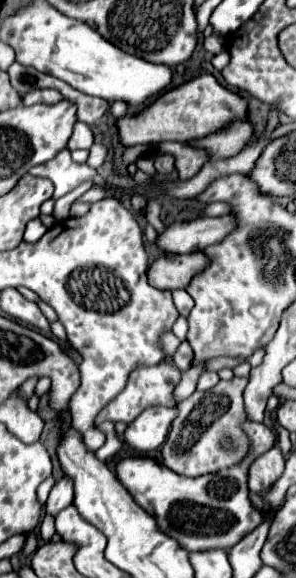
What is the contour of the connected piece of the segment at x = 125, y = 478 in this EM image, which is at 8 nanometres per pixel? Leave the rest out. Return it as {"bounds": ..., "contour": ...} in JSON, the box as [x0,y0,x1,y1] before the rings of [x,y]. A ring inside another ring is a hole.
{"bounds":[114,456,264,552],"contour":[[[128,456],[116,464],[114,474],[118,482],[134,496],[136,504],[156,518],[158,528],[178,540],[178,544],[182,544],[182,548],[188,552],[210,548],[230,550],[234,544],[238,544],[238,540],[242,540],[242,536],[252,532],[264,520],[264,514],[248,500],[248,466],[250,462],[242,460],[242,464],[210,476],[184,478],[152,458]]]}

